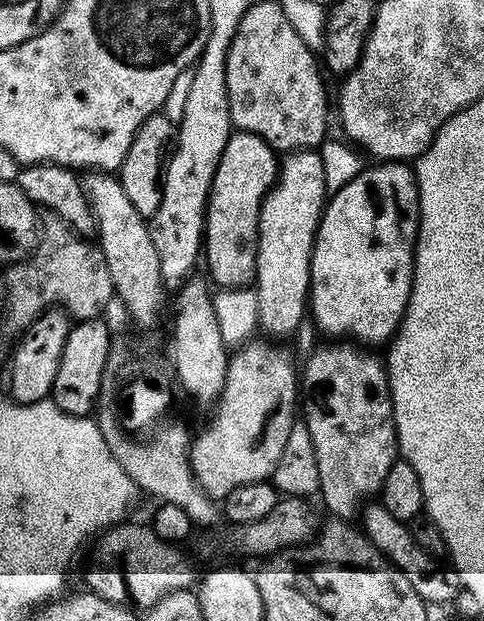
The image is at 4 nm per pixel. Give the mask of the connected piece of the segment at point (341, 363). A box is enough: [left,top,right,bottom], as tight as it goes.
[301,340,399,520]

